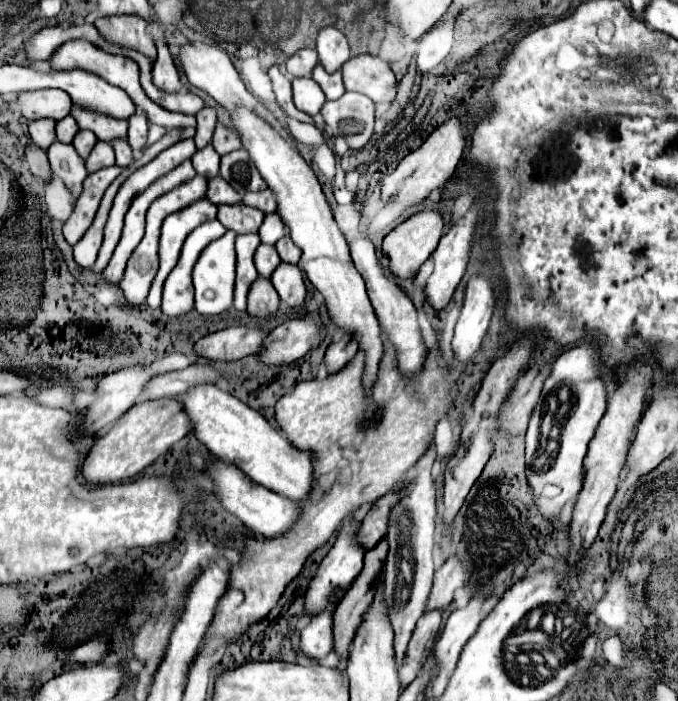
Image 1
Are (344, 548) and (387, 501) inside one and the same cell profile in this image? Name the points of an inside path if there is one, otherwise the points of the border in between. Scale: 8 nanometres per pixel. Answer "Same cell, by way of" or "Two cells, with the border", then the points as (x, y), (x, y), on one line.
Two cells, with the border (361, 518), (362, 523), (359, 532), (357, 533), (357, 537), (358, 540), (361, 542), (361, 545), (363, 545), (363, 547), (365, 547), (366, 550)

